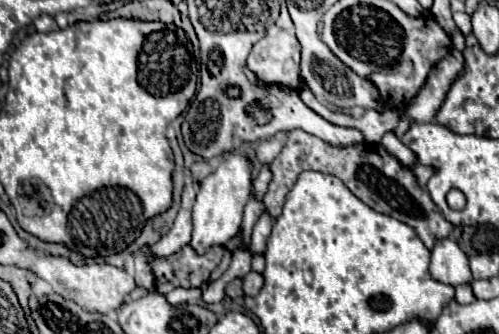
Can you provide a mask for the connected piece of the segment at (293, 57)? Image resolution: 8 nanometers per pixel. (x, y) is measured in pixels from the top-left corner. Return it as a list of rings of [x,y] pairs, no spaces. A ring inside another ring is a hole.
[[[271,27],[267,35],[255,43],[247,65],[255,75],[269,85],[301,87],[299,79],[299,41],[295,33]]]

